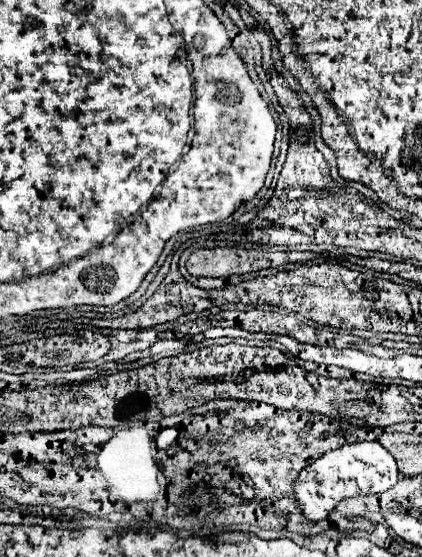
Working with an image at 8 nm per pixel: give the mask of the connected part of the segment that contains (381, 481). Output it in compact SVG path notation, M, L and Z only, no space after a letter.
M359 441L345 443L337 449L323 453L317 461L307 465L299 477L293 481L295 505L305 515L305 519L317 523L325 519L341 499L355 497L361 493L381 493L393 487L399 479L397 463L379 441Z

